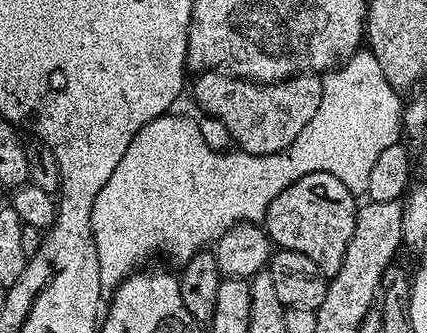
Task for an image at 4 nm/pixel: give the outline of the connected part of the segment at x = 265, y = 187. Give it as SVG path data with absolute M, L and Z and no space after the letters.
M359 50L343 64L324 73L321 85L323 98L319 98L319 110L307 126L282 152L275 154L251 154L240 150L216 152L206 143L200 133L198 121L189 116L173 116L166 114L147 122L135 138L131 138L131 146L127 146L127 154L119 158L119 166L107 178L103 190L94 198L91 206L91 230L95 238L95 254L99 254L99 286L102 293L112 294L134 272L146 263L152 252L160 248L169 251L171 259L177 266L184 266L196 252L216 245L223 234L236 224L264 221L267 206L287 190L299 178L316 172L335 174L347 190L358 198L364 197L371 182L371 169L387 146L398 143L402 139L401 109L402 93L387 82L379 62L375 62L373 53Z

